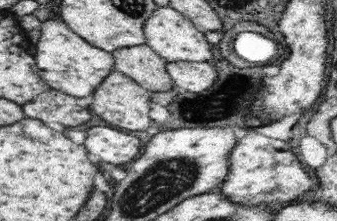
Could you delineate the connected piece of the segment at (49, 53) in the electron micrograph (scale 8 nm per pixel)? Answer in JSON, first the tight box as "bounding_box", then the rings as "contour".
{"bounding_box":[34,16,113,97],"contour":[[[58,16],[43,20],[40,32],[34,58],[36,59],[37,72],[51,88],[73,97],[87,97],[112,72],[113,54],[89,44],[85,38],[77,35]]]}

